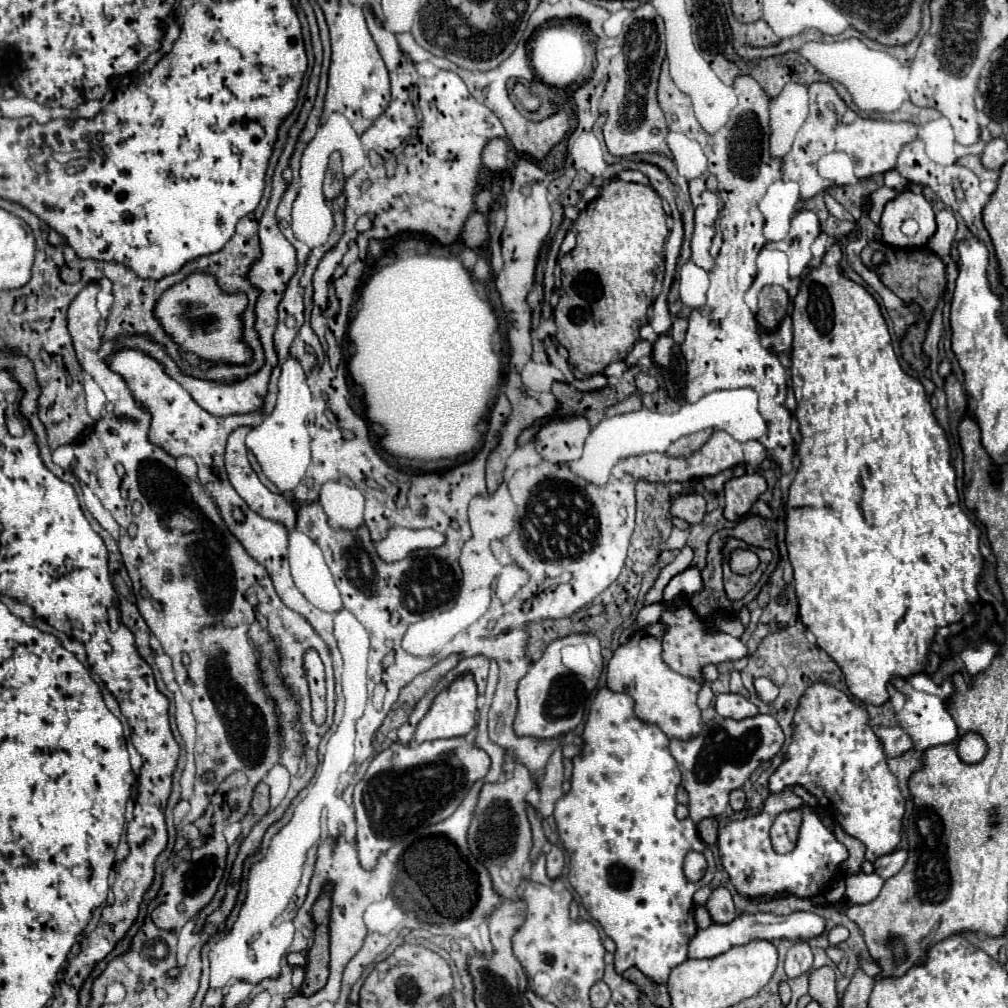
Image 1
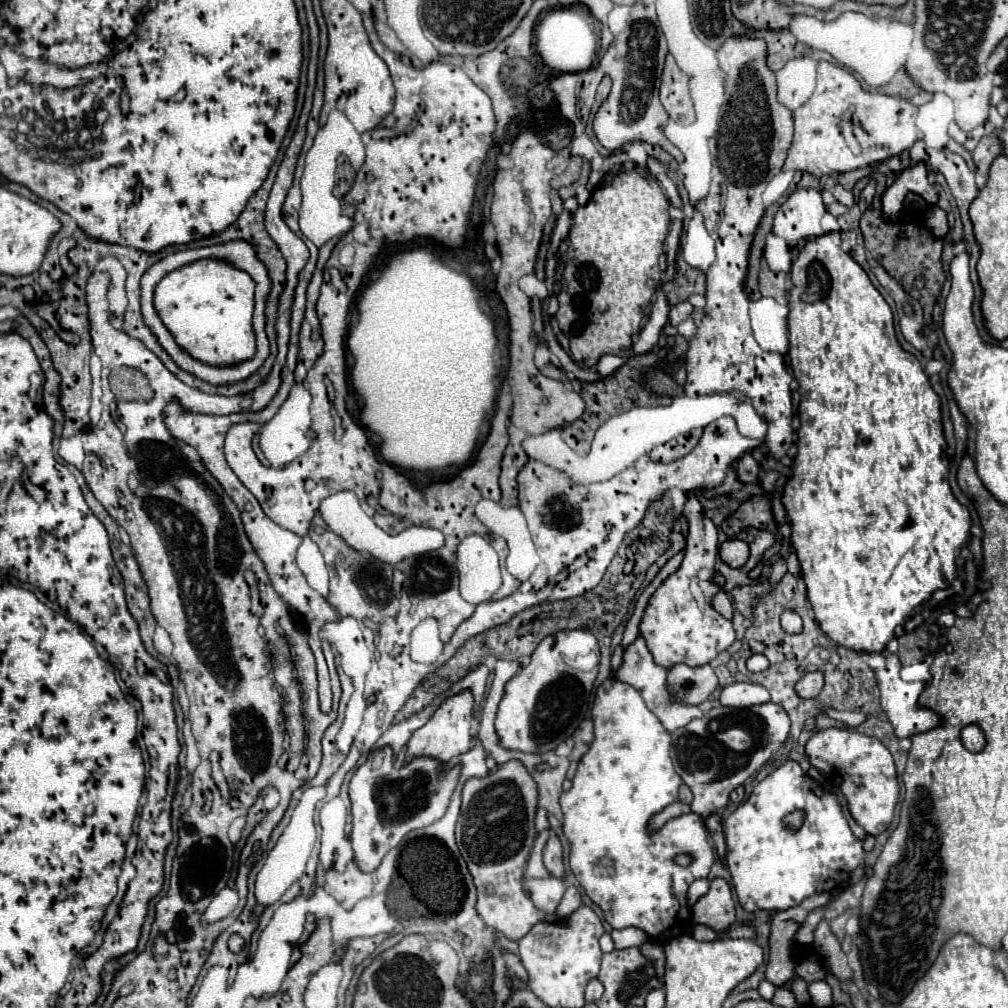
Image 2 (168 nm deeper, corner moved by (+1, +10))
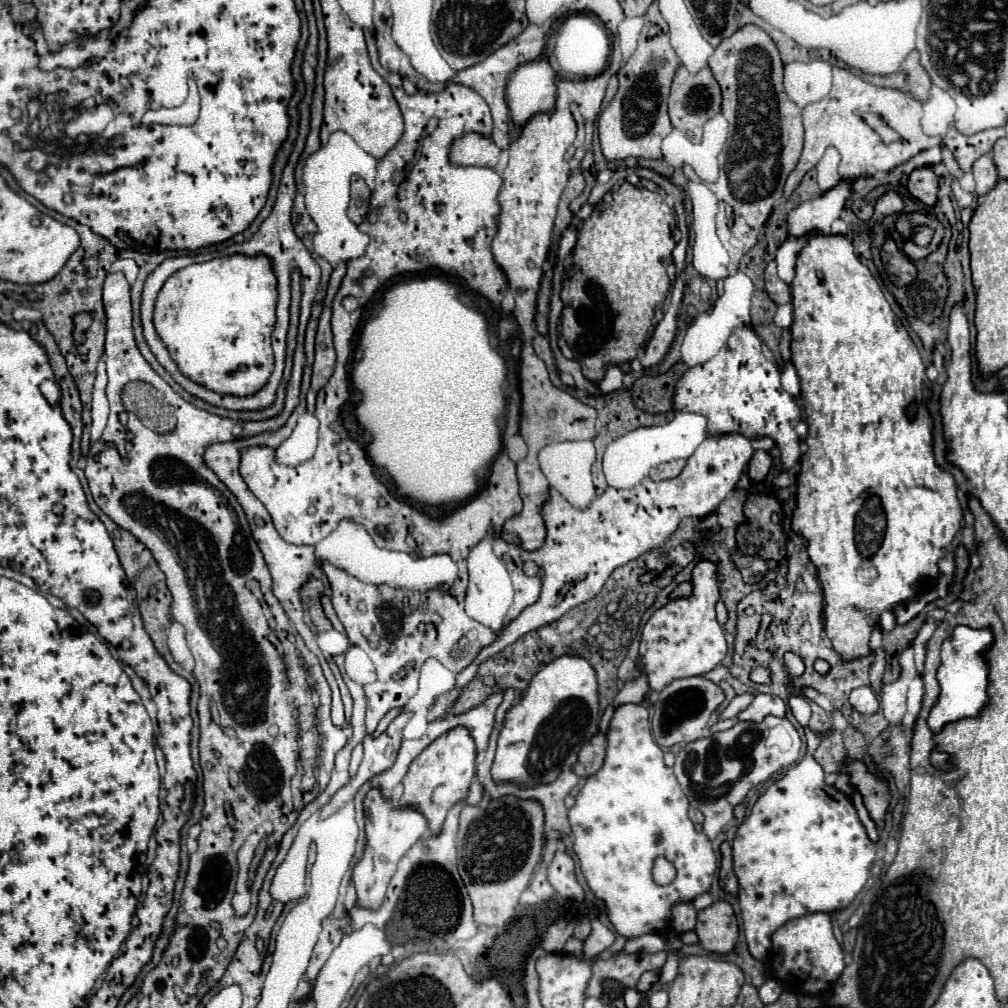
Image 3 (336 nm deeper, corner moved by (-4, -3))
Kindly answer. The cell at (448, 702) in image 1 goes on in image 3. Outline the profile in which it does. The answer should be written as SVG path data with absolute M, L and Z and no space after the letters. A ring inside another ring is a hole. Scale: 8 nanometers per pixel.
M456 727L444 735L440 735L430 747L426 747L410 765L402 785L404 793L400 799L400 807L412 807L428 819L428 827L432 835L440 833L440 825L452 805L460 803L468 795L468 787L476 775L476 745L470 733L464 727Z

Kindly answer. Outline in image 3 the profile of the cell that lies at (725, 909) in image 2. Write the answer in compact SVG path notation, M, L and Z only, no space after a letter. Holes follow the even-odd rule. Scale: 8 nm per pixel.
M716 901L708 909L702 909L694 931L702 949L720 955L730 953L738 939L738 921L732 905L726 901Z

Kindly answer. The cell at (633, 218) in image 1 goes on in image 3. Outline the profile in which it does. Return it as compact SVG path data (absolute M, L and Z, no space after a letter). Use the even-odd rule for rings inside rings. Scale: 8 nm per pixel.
M622 183L618 189L612 191L612 201L604 203L600 213L594 213L590 219L586 219L582 229L578 231L578 241L572 251L572 263L580 271L580 277L568 279L562 291L562 299L566 305L562 337L580 361L586 379L598 383L604 375L606 365L628 363L636 359L638 349L644 347L654 311L656 307L662 307L670 291L666 267L672 263L672 249L676 247L670 231L672 221L674 211L660 191Z

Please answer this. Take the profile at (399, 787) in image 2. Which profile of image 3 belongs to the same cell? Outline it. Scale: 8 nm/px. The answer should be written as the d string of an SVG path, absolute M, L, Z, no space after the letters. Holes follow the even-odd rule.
M372 789L364 801L366 811L366 851L362 861L352 871L352 883L356 887L356 905L362 909L378 909L384 901L386 887L396 871L396 865L400 857L426 835L428 821L424 815L414 811L412 807L392 807L390 801L386 801L378 789Z

